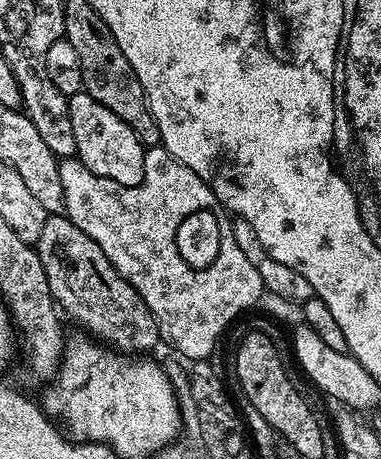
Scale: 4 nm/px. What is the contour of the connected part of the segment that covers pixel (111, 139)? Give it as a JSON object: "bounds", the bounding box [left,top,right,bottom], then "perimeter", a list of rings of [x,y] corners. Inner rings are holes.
{"bounds":[69,89,146,187],"perimeter":[[[85,89],[69,96],[70,116],[72,117],[72,133],[76,137],[76,158],[85,167],[92,169],[94,175],[108,177],[108,181],[116,181],[125,187],[135,187],[144,181],[144,157],[146,148],[105,105],[100,105],[96,97],[92,97]]]}

